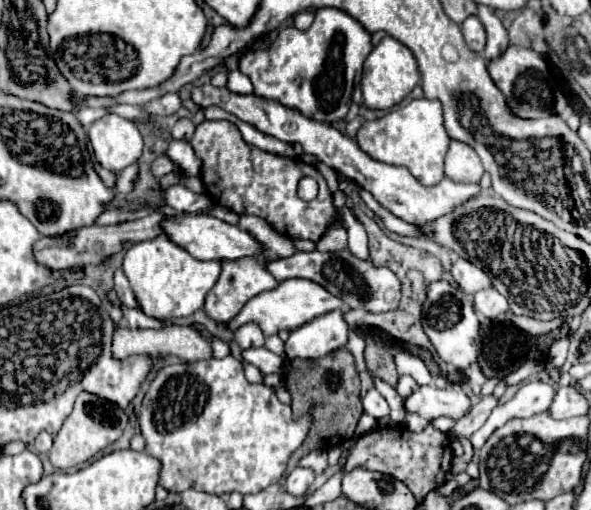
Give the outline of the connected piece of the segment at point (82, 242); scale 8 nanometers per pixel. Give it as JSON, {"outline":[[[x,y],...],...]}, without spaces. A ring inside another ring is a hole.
{"outline":[[[150,213],[142,219],[136,221],[126,221],[122,225],[112,225],[112,227],[82,227],[82,229],[74,229],[74,233],[62,233],[58,237],[40,237],[34,243],[34,257],[40,265],[46,265],[48,269],[66,269],[72,265],[94,265],[100,263],[104,257],[116,253],[122,249],[124,241],[146,241],[146,239],[154,239],[158,237],[158,233],[162,231],[162,221],[166,221],[168,215],[166,213]]]}

